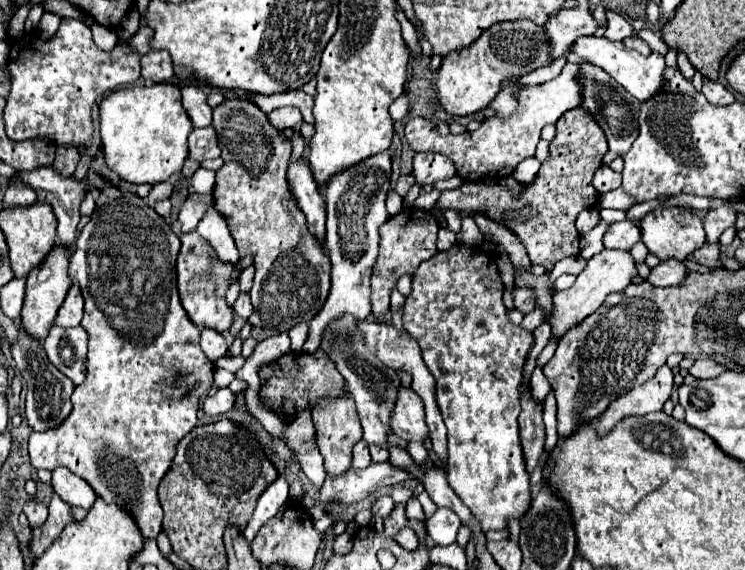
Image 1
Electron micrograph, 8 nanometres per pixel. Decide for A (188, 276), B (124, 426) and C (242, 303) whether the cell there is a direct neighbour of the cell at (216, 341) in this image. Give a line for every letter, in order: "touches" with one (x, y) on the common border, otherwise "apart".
A: touches (212, 329)
B: touches (201, 348)
C: apart

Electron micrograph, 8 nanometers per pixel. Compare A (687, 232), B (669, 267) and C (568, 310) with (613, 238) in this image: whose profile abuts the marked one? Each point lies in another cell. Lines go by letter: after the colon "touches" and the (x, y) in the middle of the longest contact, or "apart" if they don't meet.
A: touches (639, 230)
B: apart
C: touches (617, 248)

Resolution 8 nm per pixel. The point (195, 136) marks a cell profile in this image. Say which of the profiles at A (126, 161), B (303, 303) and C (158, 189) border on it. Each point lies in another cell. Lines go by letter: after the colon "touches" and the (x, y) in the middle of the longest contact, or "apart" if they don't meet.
A: touches (187, 142)
B: touches (217, 139)
C: apart

